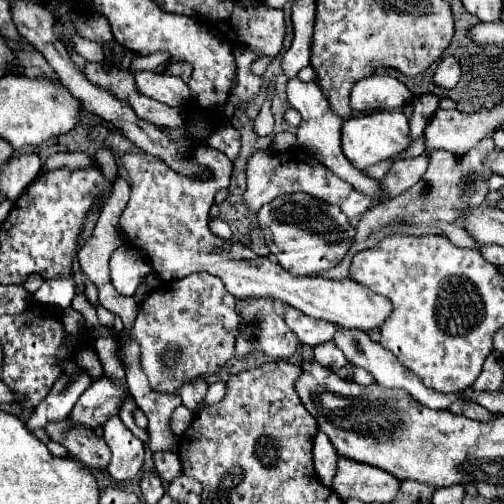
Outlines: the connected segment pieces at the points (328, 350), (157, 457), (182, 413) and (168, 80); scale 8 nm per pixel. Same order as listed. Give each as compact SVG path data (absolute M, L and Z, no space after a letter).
M332 341L316 345L314 347L314 359L316 359L316 363L320 363L324 367L330 367L330 369L342 369L348 363L344 353Z
M164 451L162 453L152 453L152 461L154 461L156 473L168 483L182 473L182 465L180 465L176 453L164 453Z
M180 405L174 413L172 413L172 419L170 419L170 429L174 435L182 435L190 423L192 423L192 417L194 413L190 413L190 409L186 409L184 405Z
M134 71L134 79L140 93L158 99L160 103L166 103L170 107L184 105L190 101L190 89L180 77L162 75L154 71Z

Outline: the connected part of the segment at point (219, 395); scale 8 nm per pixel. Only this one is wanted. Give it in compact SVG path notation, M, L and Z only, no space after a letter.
M218 381L218 383L212 383L212 385L208 387L206 405L210 405L210 403L216 403L216 401L224 399L224 395L226 395L226 385L224 385L222 381Z

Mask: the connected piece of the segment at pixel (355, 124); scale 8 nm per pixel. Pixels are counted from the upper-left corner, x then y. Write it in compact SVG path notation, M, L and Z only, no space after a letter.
M374 111L350 117L342 123L342 151L356 169L366 169L378 161L390 159L410 143L408 119L400 111Z

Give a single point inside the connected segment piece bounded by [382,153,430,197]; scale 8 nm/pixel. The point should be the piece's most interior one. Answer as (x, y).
(405, 173)

